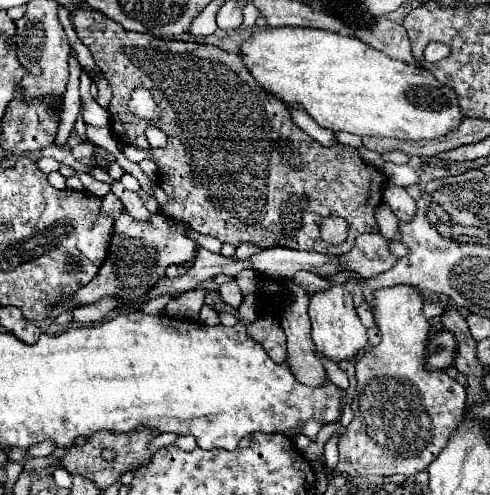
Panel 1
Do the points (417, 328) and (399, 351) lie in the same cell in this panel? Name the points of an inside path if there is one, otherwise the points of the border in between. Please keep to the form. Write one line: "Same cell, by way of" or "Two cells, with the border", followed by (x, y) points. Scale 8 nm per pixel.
Same cell, by way of (408, 342)

